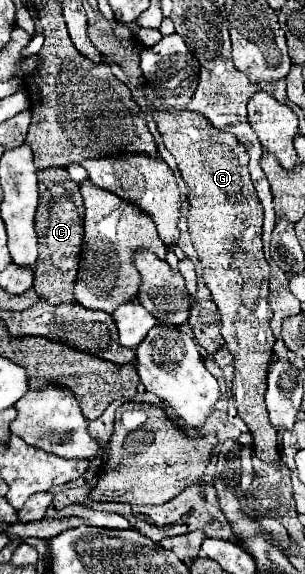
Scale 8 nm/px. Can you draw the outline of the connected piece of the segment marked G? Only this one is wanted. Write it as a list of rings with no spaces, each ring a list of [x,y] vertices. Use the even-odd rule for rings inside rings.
[[[184,110],[182,114],[166,114],[156,112],[154,120],[158,124],[158,130],[162,134],[164,146],[174,154],[176,164],[180,168],[180,174],[184,182],[188,184],[188,200],[190,200],[190,214],[188,214],[188,226],[190,236],[194,242],[194,248],[198,250],[200,262],[202,262],[202,276],[206,286],[212,292],[212,300],[218,306],[222,314],[222,336],[226,342],[226,348],[234,356],[234,378],[232,378],[232,398],[236,404],[236,410],[240,418],[246,422],[254,436],[254,452],[264,460],[272,462],[278,458],[278,432],[274,426],[270,426],[268,410],[264,402],[266,394],[266,374],[268,364],[272,362],[272,346],[274,346],[274,334],[270,328],[272,310],[268,304],[268,276],[270,266],[262,252],[262,206],[256,196],[254,184],[248,174],[248,152],[240,148],[240,142],[232,138],[230,134],[224,134],[216,130],[202,114]]]

